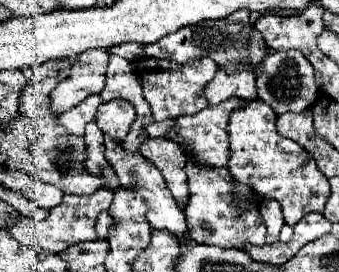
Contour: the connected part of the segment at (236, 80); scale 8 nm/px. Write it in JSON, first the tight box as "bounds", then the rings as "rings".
{"bounds":[204,66,256,106],"rings":[[[218,66],[214,80],[204,88],[208,106],[218,106],[232,96],[256,98],[256,80],[250,66],[240,66],[236,72],[228,74],[224,66]]]}

